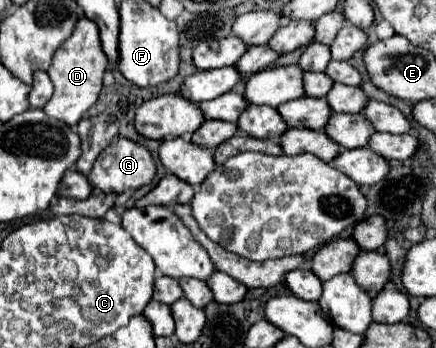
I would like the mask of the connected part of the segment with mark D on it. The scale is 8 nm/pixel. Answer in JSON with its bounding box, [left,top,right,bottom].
[43,17,107,125]

